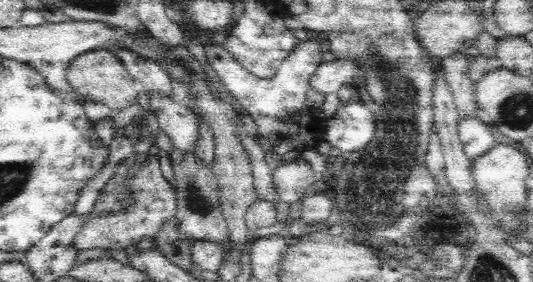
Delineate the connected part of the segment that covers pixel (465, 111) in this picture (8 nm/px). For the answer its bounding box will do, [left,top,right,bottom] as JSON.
[438,51,478,118]

